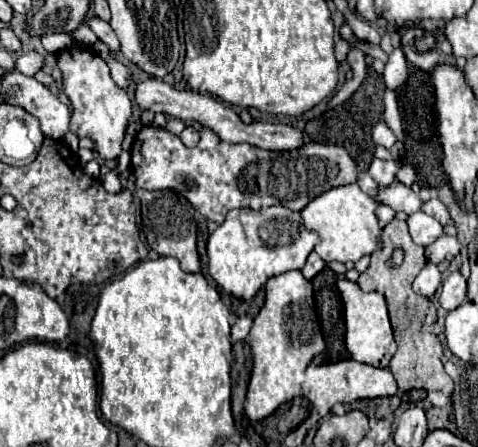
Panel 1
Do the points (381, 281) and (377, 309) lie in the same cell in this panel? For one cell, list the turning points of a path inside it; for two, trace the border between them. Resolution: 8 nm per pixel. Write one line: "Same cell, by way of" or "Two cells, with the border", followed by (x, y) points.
Two cells, with the border (356, 282), (365, 292), (380, 292), (383, 296), (385, 296), (391, 326), (397, 343), (397, 351), (393, 358), (391, 358), (389, 367)

